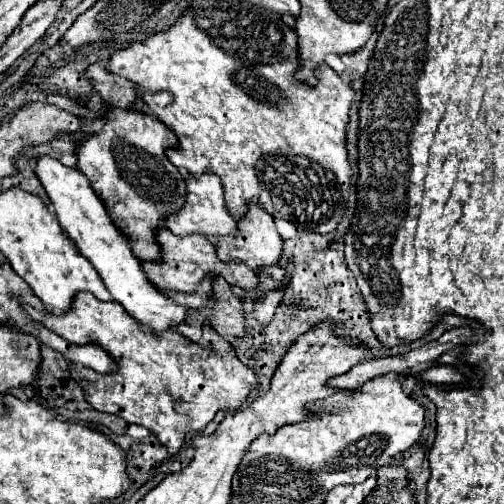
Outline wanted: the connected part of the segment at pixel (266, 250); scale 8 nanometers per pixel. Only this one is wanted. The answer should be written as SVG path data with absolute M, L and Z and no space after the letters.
M251 204L249 212L243 220L239 220L239 236L225 236L217 242L217 256L223 262L245 262L251 268L275 266L283 256L283 238L275 228L275 218L269 216L261 206Z

